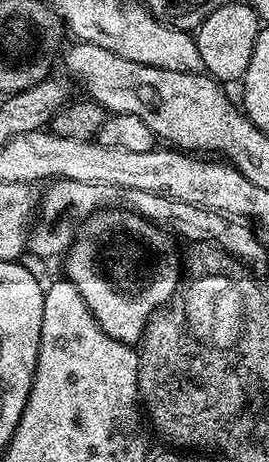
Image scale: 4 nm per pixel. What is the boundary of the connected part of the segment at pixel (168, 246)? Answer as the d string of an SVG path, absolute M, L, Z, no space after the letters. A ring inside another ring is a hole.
M106 206L92 212L83 231L64 253L64 275L83 294L95 322L111 338L133 346L142 339L154 312L176 294L182 279L174 237L124 206Z

